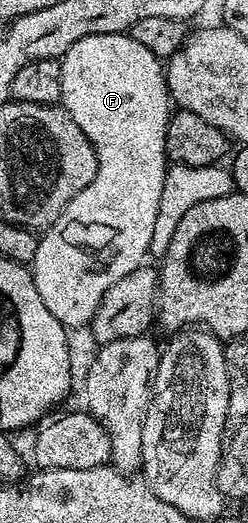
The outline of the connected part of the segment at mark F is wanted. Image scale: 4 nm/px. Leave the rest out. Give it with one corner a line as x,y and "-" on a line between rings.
129,33
93,34
87,38
81,38
76,44
72,44
72,48
66,50
60,61
62,63
61,105
70,113
72,120
76,120
76,124
80,124
84,136
88,136
88,140
94,145
98,171
92,180
92,184
88,184
88,188
84,188
84,192
77,194
64,208
64,212
58,217
58,221
38,238
38,246
34,250
32,273
36,284
36,292
40,292
40,300
44,300
48,312
52,312
52,316
56,316
56,320
60,320
63,326
73,328
73,326
85,327
98,311
98,305
104,296
104,292
108,292
108,288
112,284
116,284
116,280
128,276
128,272
132,272
137,266
143,265
147,261
150,254
150,245
152,244
152,232
156,228
156,212
160,208
160,196
164,192
164,184
168,173
166,129
170,123
172,113
172,99
170,89
166,87
163,63
152,52
148,52
148,48
144,48
144,44
136,44
136,40
132,40

